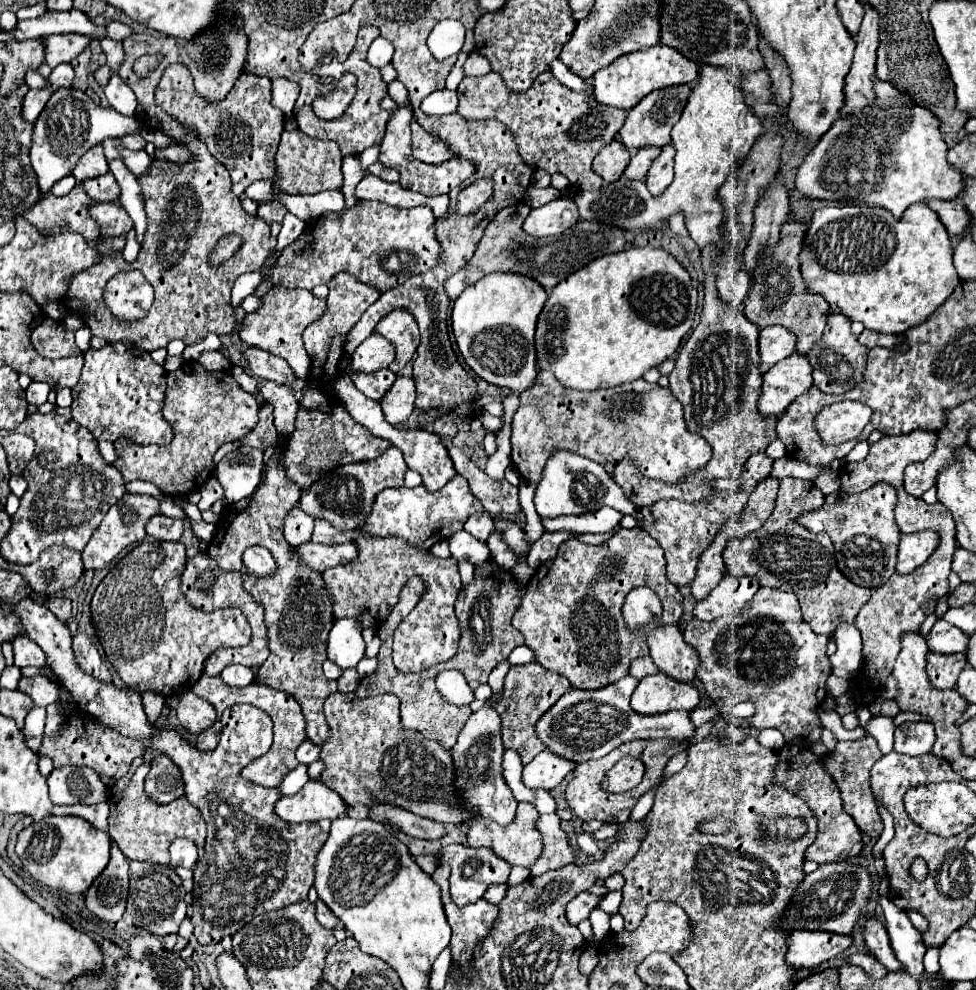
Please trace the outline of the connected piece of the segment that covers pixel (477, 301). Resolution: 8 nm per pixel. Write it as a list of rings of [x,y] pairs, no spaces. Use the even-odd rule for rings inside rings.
[[[493,272],[467,286],[453,304],[451,328],[465,364],[481,380],[512,391],[512,395],[503,401],[503,426],[496,434],[497,452],[489,456],[485,466],[485,474],[497,480],[503,478],[505,468],[512,464],[511,422],[519,406],[519,395],[535,384],[535,378],[539,374],[533,336],[537,316],[543,310],[545,300],[547,292],[533,278],[513,272]]]

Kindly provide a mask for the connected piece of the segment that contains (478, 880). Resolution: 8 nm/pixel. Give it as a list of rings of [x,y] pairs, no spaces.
[[[449,844],[441,850],[441,862],[451,866],[451,876],[449,876],[449,890],[451,898],[455,904],[465,906],[483,896],[483,892],[491,884],[507,884],[507,878],[511,874],[511,866],[495,856],[489,848],[471,848],[465,844]]]

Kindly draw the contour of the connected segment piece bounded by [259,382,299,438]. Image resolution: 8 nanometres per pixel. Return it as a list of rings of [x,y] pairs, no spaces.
[[[273,382],[261,384],[261,396],[265,402],[273,404],[273,416],[275,416],[275,428],[279,432],[279,438],[289,438],[295,430],[295,418],[299,404],[295,404],[294,390],[289,386],[279,386]]]

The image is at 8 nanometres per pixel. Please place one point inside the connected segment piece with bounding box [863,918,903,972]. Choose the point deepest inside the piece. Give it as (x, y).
(874, 932)

